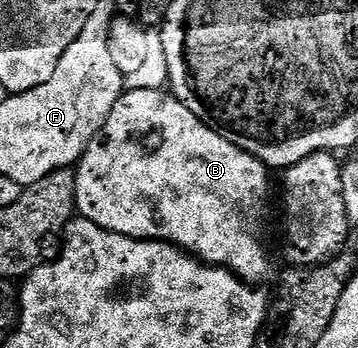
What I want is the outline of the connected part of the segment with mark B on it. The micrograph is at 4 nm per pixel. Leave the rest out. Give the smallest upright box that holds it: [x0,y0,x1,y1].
[75,88,270,286]

